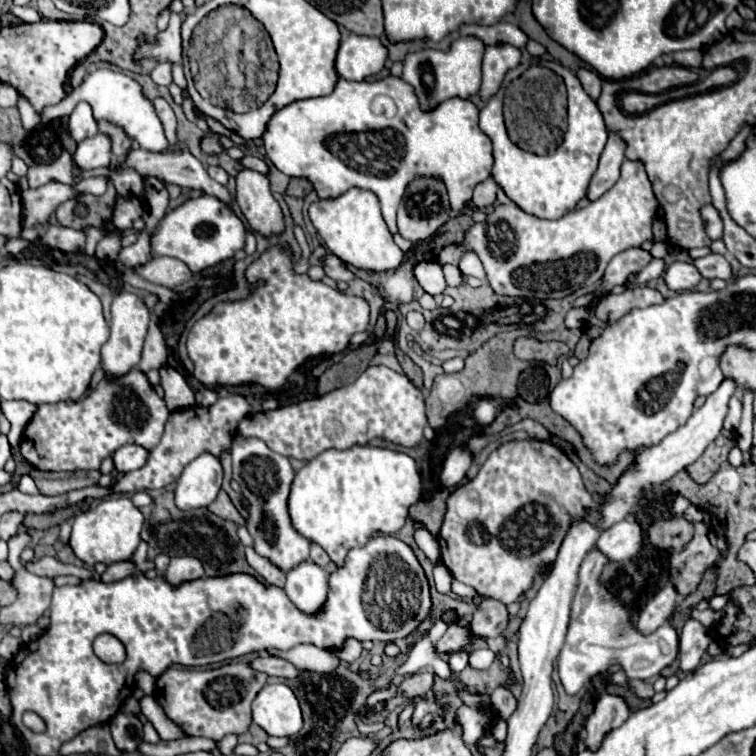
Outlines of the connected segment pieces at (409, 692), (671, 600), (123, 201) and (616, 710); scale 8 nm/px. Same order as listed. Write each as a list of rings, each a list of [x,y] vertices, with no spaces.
[[[416,672],[402,680],[398,692],[402,692],[408,698],[414,698],[414,696],[424,696],[432,686],[434,686],[434,678],[430,672]]]
[[[670,584],[663,586],[644,604],[638,618],[638,628],[642,632],[654,632],[658,626],[670,619],[678,601],[679,594],[676,589]]]
[[[116,198],[112,224],[116,228],[130,228],[132,222],[136,218],[140,218],[140,212],[142,212],[140,200],[136,200],[136,198]]]
[[[602,694],[596,702],[594,712],[588,716],[586,730],[584,730],[584,748],[590,752],[596,752],[604,740],[604,736],[624,724],[624,720],[630,716],[628,704],[620,696]]]

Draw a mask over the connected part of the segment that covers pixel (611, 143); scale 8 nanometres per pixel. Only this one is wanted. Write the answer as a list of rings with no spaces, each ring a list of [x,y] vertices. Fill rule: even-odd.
[[[610,130],[606,148],[600,156],[600,166],[598,166],[598,170],[592,176],[592,182],[588,186],[590,200],[600,198],[606,190],[610,190],[616,184],[616,180],[620,178],[620,166],[624,162],[624,150],[626,150],[626,142],[620,138],[618,132]]]

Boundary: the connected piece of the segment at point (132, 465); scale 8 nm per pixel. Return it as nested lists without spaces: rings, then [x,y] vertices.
[[[126,444],[124,448],[118,448],[118,450],[112,454],[114,466],[116,466],[116,470],[122,472],[122,474],[142,468],[142,466],[146,464],[146,458],[148,458],[148,450],[136,446],[136,444]]]

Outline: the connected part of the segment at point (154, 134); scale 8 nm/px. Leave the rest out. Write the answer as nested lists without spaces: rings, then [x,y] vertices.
[[[98,68],[94,72],[90,72],[82,80],[82,84],[68,96],[70,110],[80,100],[84,100],[92,106],[96,120],[106,120],[110,124],[120,126],[128,134],[128,138],[132,138],[132,142],[136,142],[142,150],[164,152],[170,146],[166,136],[164,136],[164,128],[162,128],[162,122],[154,110],[152,100],[146,98],[142,86],[132,76],[128,76],[124,72],[114,72],[110,68]]]

